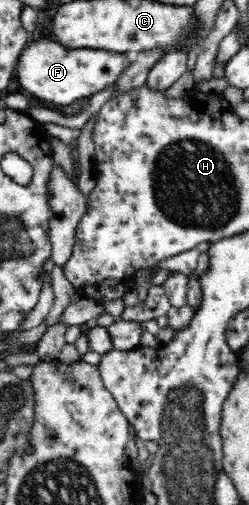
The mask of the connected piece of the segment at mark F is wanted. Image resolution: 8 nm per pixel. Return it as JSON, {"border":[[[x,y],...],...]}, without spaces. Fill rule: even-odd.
{"border":[[[40,36],[22,51],[16,74],[21,87],[52,104],[68,106],[78,99],[91,98],[109,86],[114,86],[122,71],[130,66],[133,55],[94,48],[66,48],[52,39]]]}

